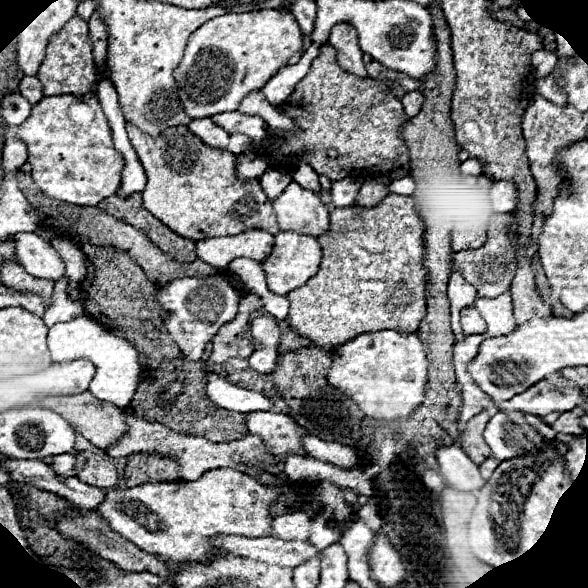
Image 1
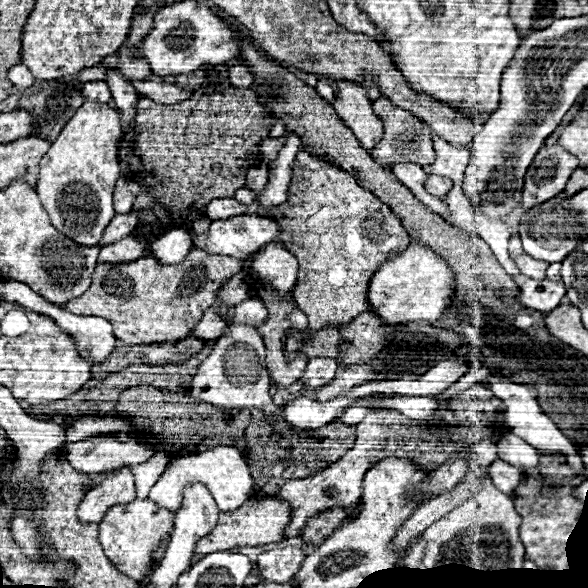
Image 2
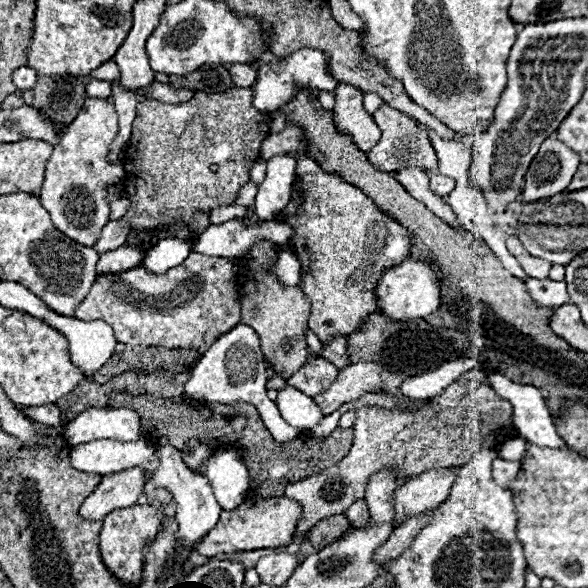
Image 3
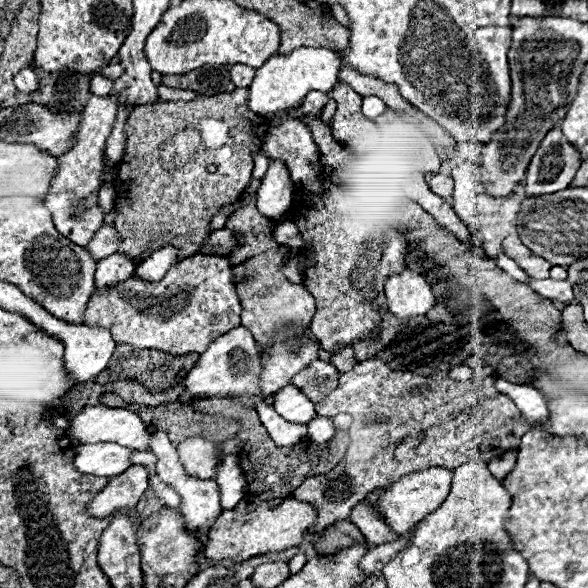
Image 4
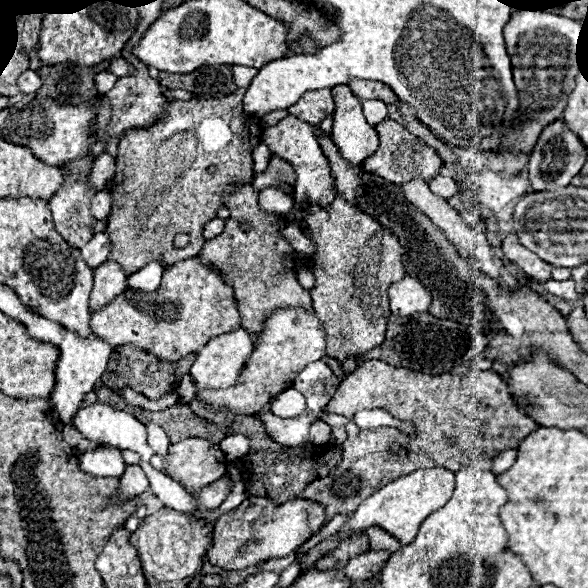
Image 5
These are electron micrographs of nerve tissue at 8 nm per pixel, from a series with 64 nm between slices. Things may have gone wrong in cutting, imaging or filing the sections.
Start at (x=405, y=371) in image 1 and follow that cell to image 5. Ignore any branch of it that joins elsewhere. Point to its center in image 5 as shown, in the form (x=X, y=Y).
(x=408, y=298)

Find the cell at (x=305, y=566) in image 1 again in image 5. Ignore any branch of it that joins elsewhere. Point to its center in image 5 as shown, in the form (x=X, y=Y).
(x=503, y=463)

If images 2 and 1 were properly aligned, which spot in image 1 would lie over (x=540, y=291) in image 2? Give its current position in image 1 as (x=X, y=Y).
(x=466, y=470)

